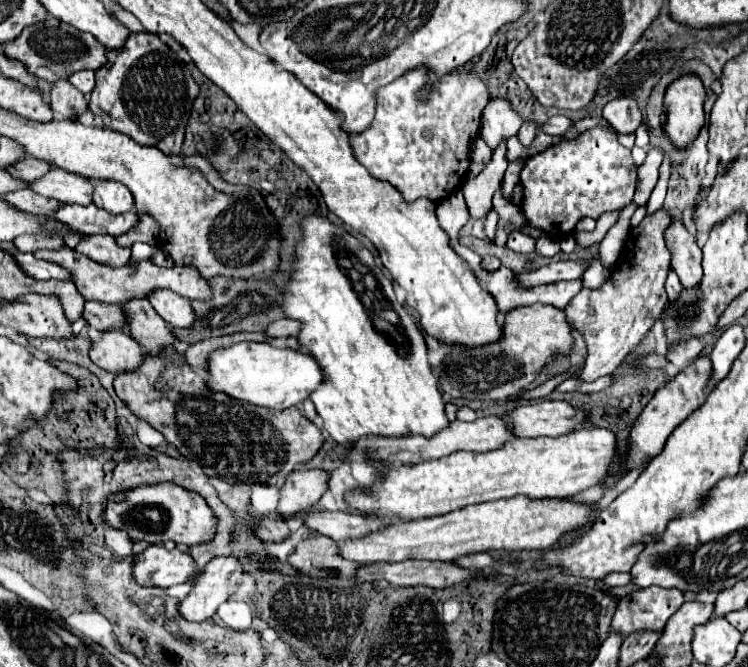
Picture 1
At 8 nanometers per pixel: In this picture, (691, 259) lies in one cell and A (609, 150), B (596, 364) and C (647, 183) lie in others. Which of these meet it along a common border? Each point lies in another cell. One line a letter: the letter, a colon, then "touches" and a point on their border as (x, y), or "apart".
A: apart
B: touches (665, 240)
C: apart

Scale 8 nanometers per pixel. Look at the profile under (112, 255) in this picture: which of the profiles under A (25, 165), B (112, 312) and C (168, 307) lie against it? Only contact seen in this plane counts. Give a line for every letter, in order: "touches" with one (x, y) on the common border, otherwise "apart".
A: apart
B: apart
C: apart

